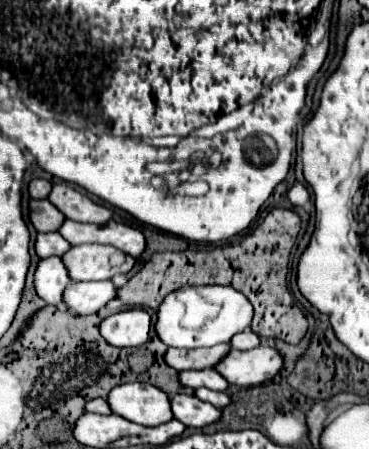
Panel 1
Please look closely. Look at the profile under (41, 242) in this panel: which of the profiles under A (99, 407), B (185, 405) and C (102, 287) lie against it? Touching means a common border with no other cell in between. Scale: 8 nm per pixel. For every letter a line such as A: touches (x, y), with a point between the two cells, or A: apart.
A: apart
B: apart
C: apart

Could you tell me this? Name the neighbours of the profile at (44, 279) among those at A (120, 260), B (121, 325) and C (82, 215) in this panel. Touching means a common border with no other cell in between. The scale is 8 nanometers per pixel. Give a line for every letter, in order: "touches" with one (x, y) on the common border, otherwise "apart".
A: touches (66, 270)
B: apart
C: apart

